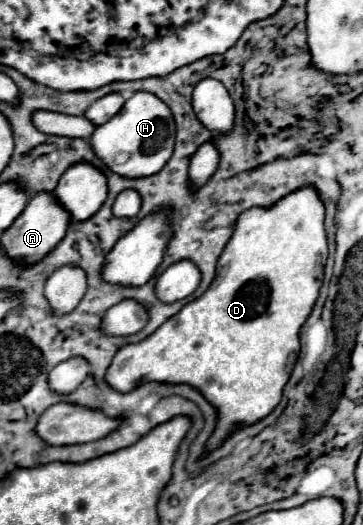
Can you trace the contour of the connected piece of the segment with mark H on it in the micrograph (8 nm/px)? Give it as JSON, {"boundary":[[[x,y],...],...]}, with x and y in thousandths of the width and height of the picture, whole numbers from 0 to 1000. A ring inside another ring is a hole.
{"boundary":[[[372,175],[355,190],[344,190],[328,217],[262,244],[240,270],[251,274],[262,297],[278,301],[306,328],[339,339],[399,339],[433,331],[471,301],[482,274],[482,229],[460,198],[427,187],[427,179]],[[322,293],[350,293],[350,305],[339,312],[322,312]]]}

